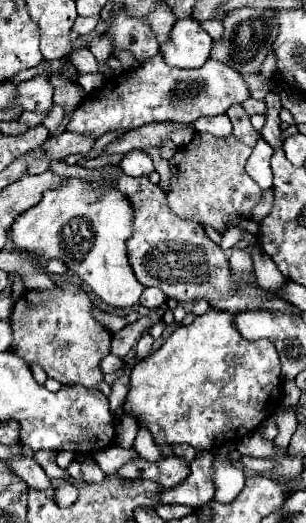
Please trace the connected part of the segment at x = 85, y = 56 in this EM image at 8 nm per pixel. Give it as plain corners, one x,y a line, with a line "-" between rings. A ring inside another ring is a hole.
80,48
80,50
72,52
70,62
76,66
76,70
80,74
98,74
98,72
102,72
100,66
98,66
98,60
92,56
92,52
88,48

